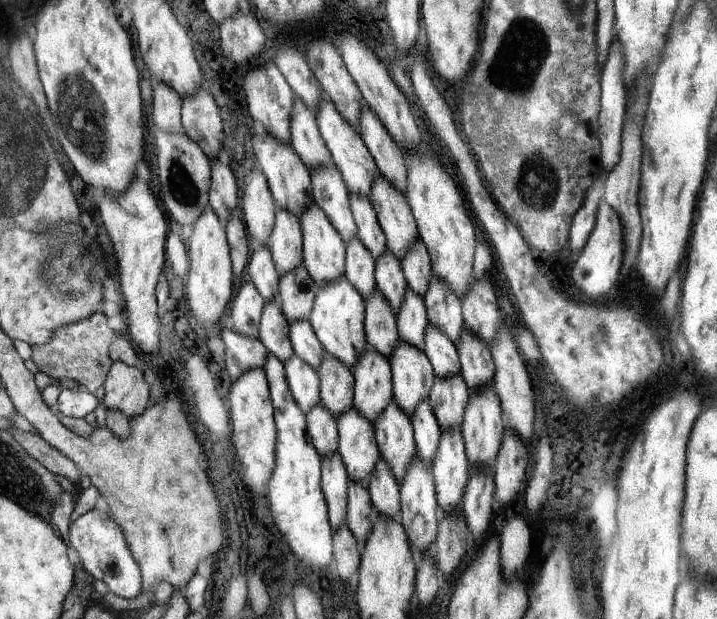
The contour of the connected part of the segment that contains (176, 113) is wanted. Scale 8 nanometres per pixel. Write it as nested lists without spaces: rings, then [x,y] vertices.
[[[156,84],[154,88],[154,122],[158,129],[173,135],[182,135],[182,98],[167,84]]]

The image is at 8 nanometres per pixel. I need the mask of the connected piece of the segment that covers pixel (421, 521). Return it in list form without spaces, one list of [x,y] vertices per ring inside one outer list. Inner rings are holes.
[[[417,456],[410,463],[406,476],[400,481],[399,499],[400,516],[398,519],[406,531],[412,551],[417,557],[420,553],[434,548],[440,516],[440,506],[436,498],[433,474],[430,472],[430,467],[427,467]]]

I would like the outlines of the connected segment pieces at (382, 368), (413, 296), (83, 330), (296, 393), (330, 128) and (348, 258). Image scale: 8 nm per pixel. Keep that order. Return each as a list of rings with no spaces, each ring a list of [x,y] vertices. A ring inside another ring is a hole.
[[[367,344],[352,372],[353,406],[372,423],[393,401],[392,371],[388,358]]]
[[[410,288],[405,294],[405,301],[396,314],[399,337],[409,345],[424,350],[424,333],[429,326],[424,299]]]
[[[103,312],[94,313],[74,324],[58,327],[46,344],[31,346],[31,359],[37,369],[58,382],[62,378],[76,380],[95,396],[98,388],[104,384],[113,363],[109,350],[117,333],[108,327],[106,320],[107,316]]]
[[[298,355],[283,363],[290,392],[305,416],[321,404],[319,376]]]
[[[324,94],[323,101],[320,103],[318,110],[316,110],[316,120],[320,134],[333,156],[334,166],[340,171],[349,194],[361,196],[363,199],[369,200],[373,184],[380,172],[359,132],[354,130],[340,116],[334,103],[328,100]]]
[[[356,237],[345,243],[344,272],[347,281],[364,300],[373,296],[377,289],[375,260]]]

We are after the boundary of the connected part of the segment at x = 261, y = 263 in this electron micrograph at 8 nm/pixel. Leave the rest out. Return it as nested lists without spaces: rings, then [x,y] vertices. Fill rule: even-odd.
[[[268,246],[250,252],[246,276],[254,283],[266,305],[278,302],[280,276]]]

